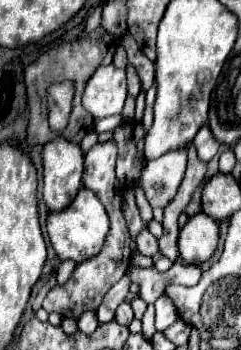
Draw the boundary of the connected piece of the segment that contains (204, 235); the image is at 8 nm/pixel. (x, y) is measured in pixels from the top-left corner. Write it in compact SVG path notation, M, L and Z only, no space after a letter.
M204 212L194 214L180 230L178 248L180 258L186 264L206 262L214 254L216 246L218 246L218 222Z

